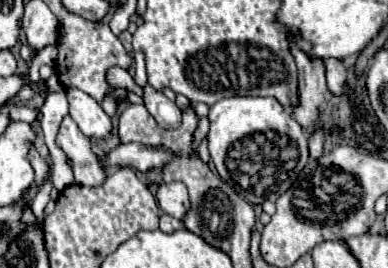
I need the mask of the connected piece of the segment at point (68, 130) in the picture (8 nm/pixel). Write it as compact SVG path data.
M71 117L63 119L57 133L57 145L71 159L77 185L99 187L105 181L105 167L101 165L99 157L93 153L91 141L79 131L77 123Z

